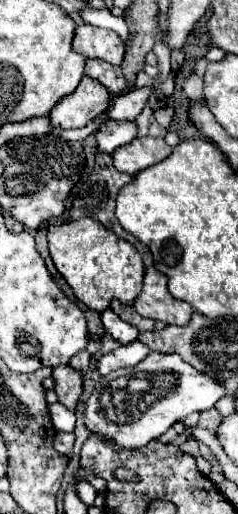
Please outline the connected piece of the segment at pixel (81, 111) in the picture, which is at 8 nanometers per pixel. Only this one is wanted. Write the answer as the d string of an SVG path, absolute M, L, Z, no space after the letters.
M83 76L77 90L67 94L49 112L49 120L55 128L73 130L83 128L95 116L103 114L109 106L109 92L97 80Z

